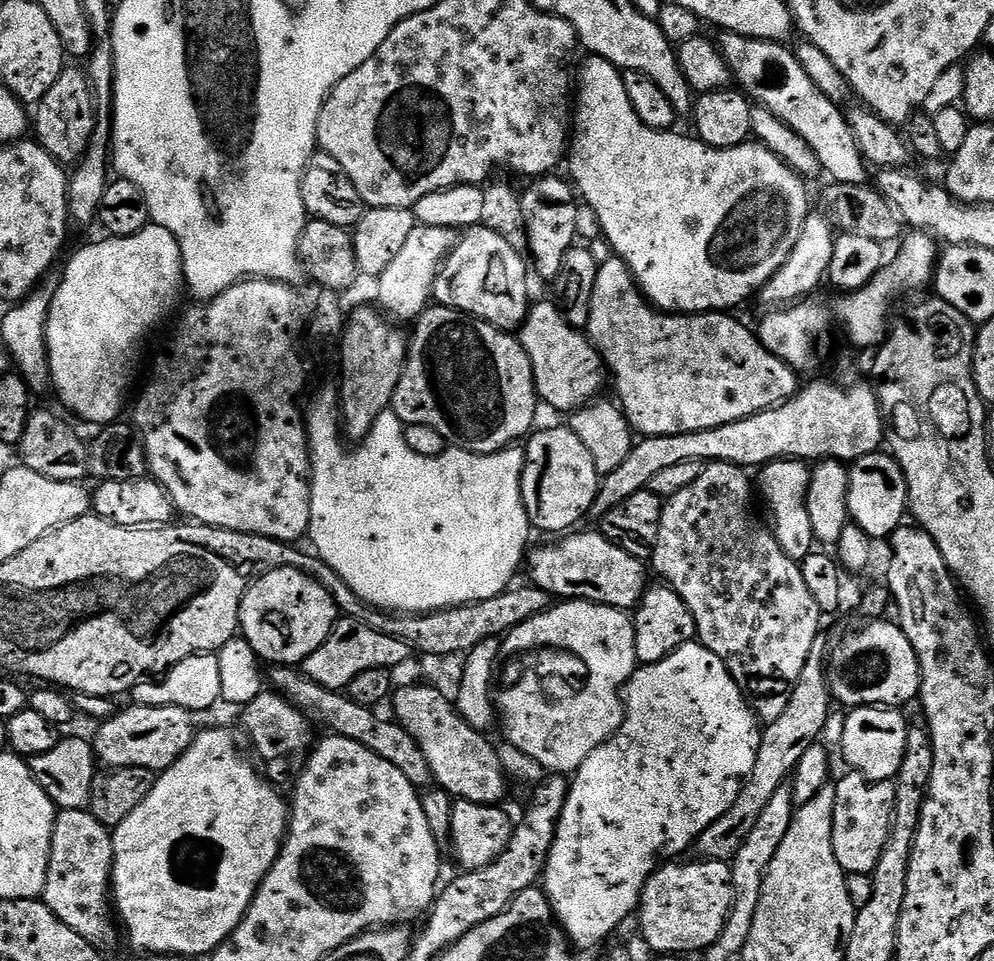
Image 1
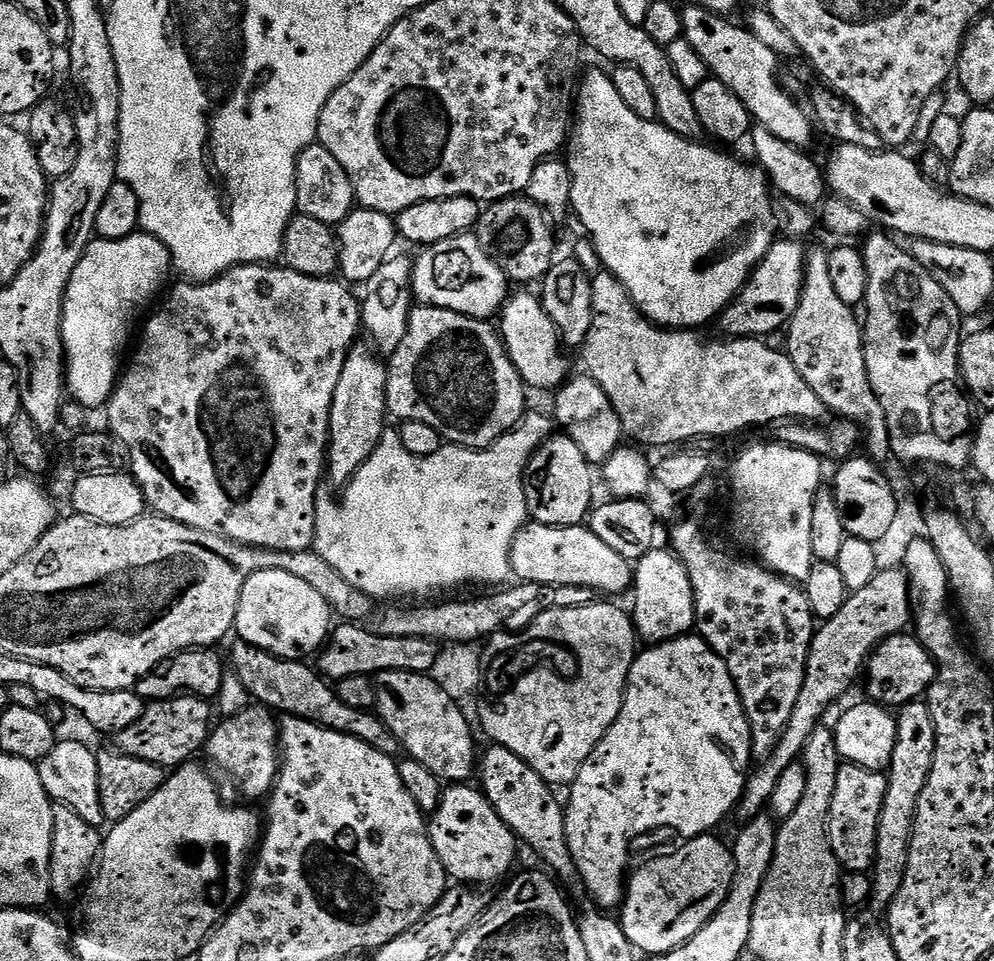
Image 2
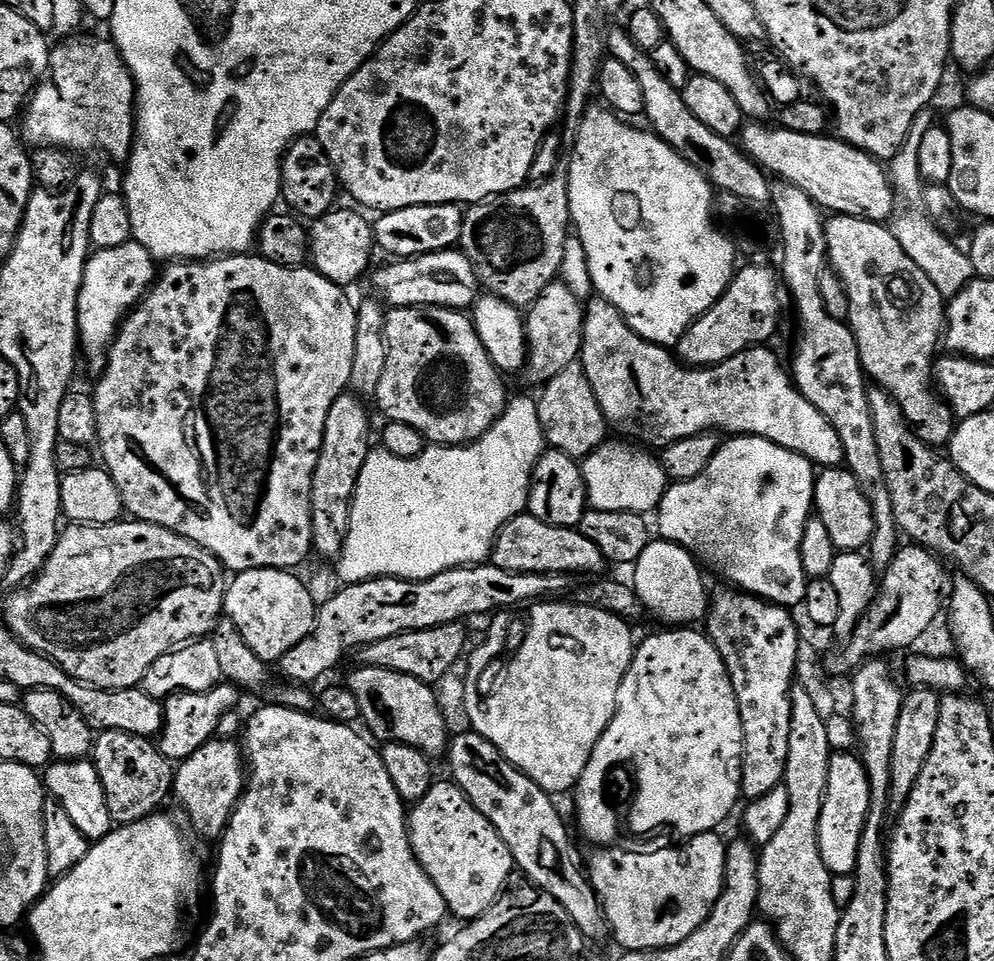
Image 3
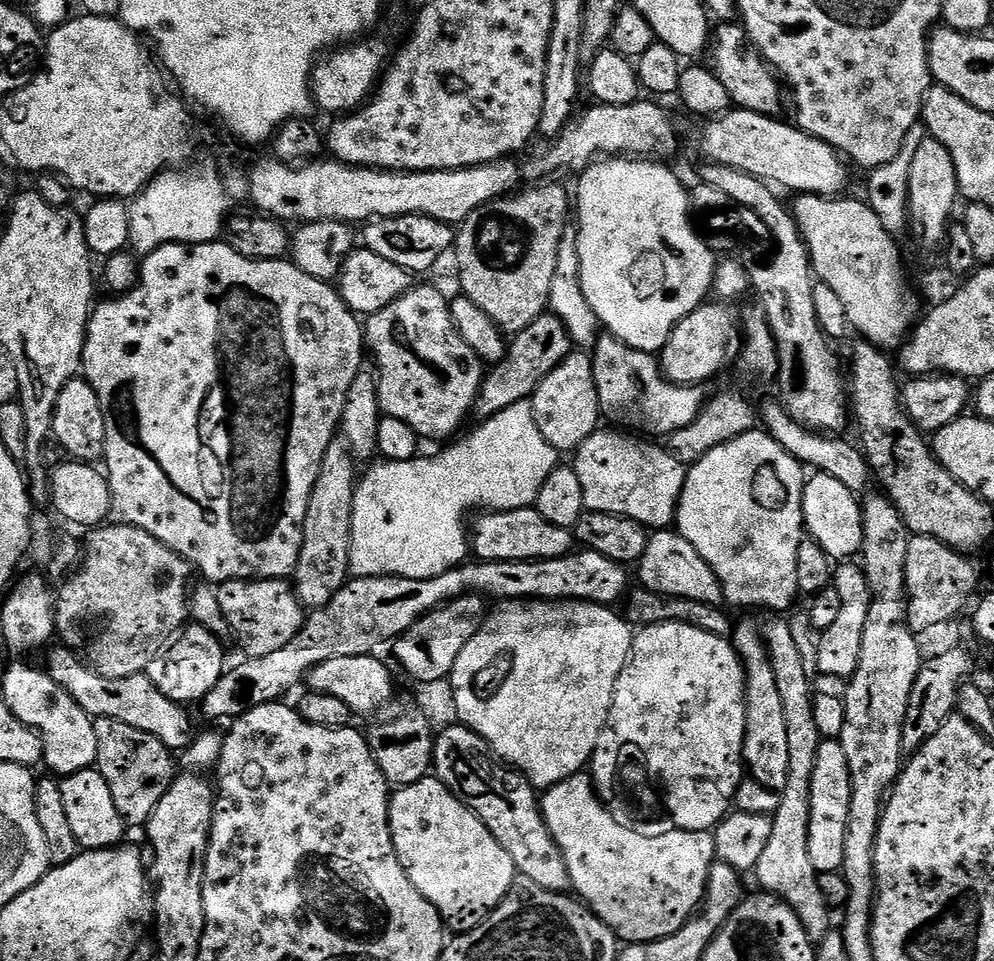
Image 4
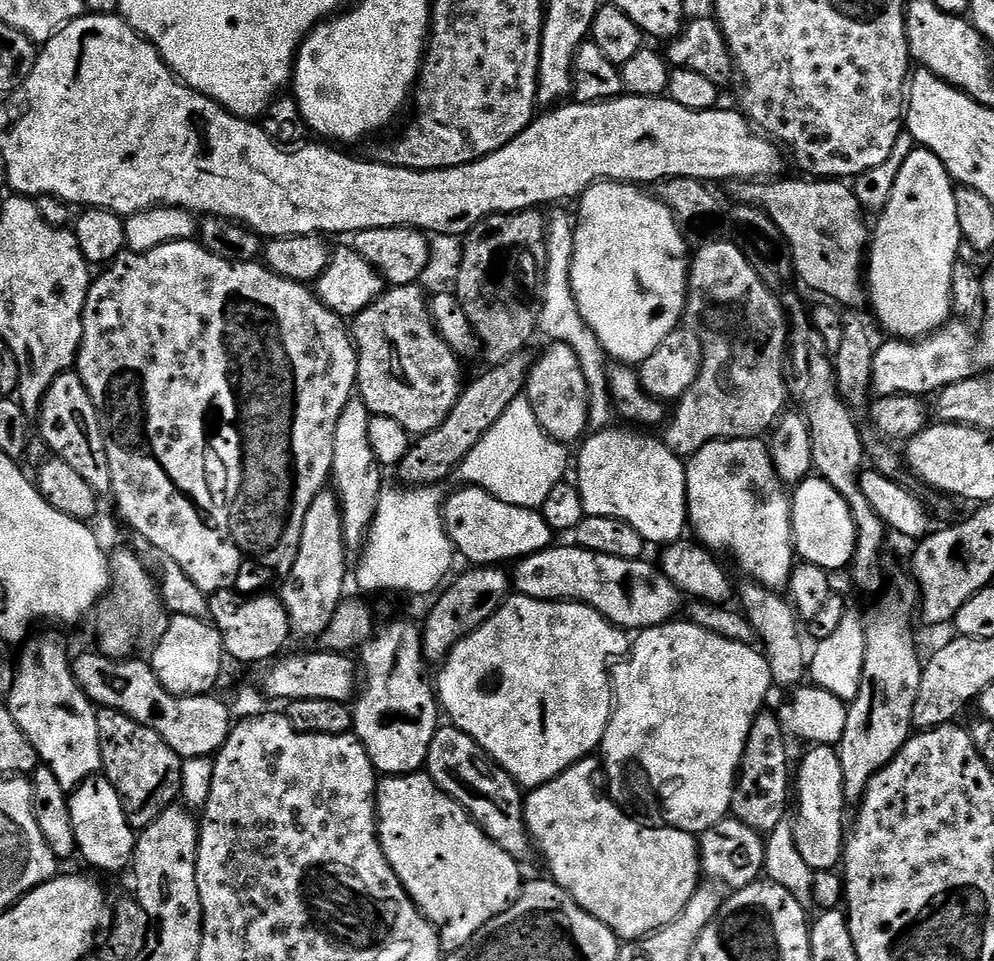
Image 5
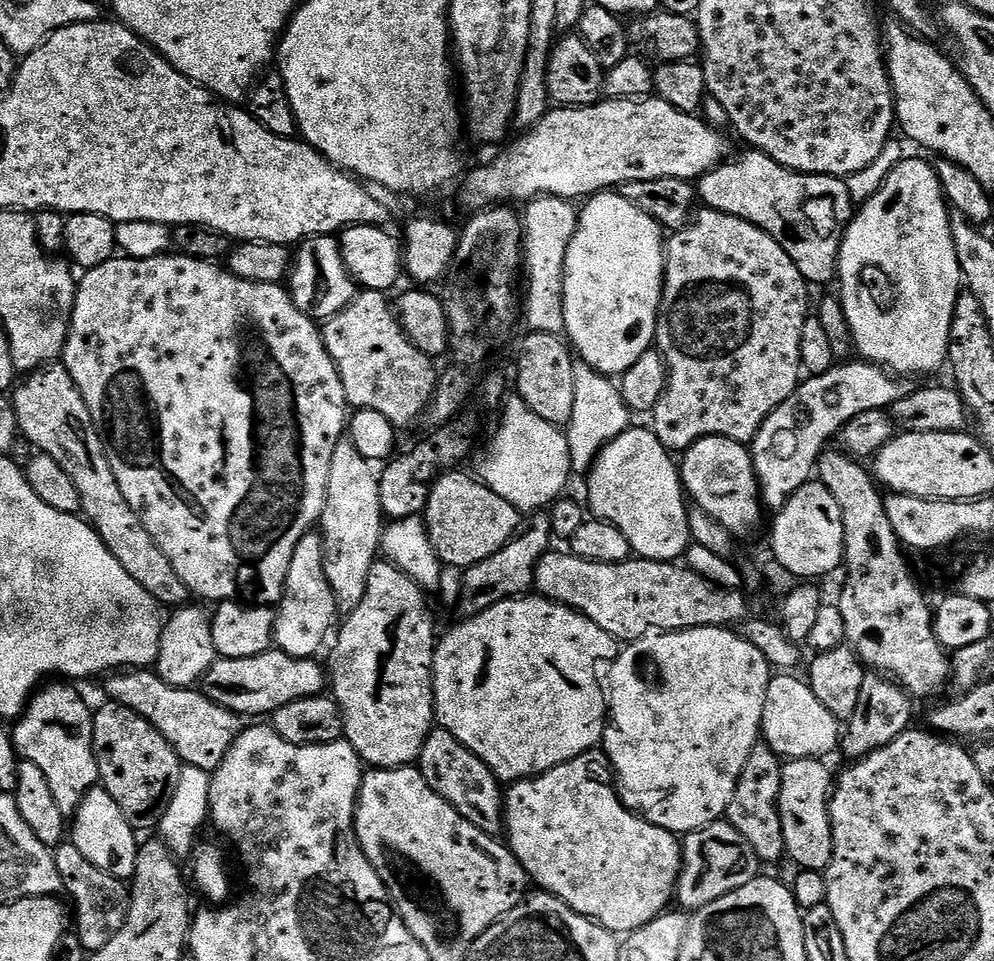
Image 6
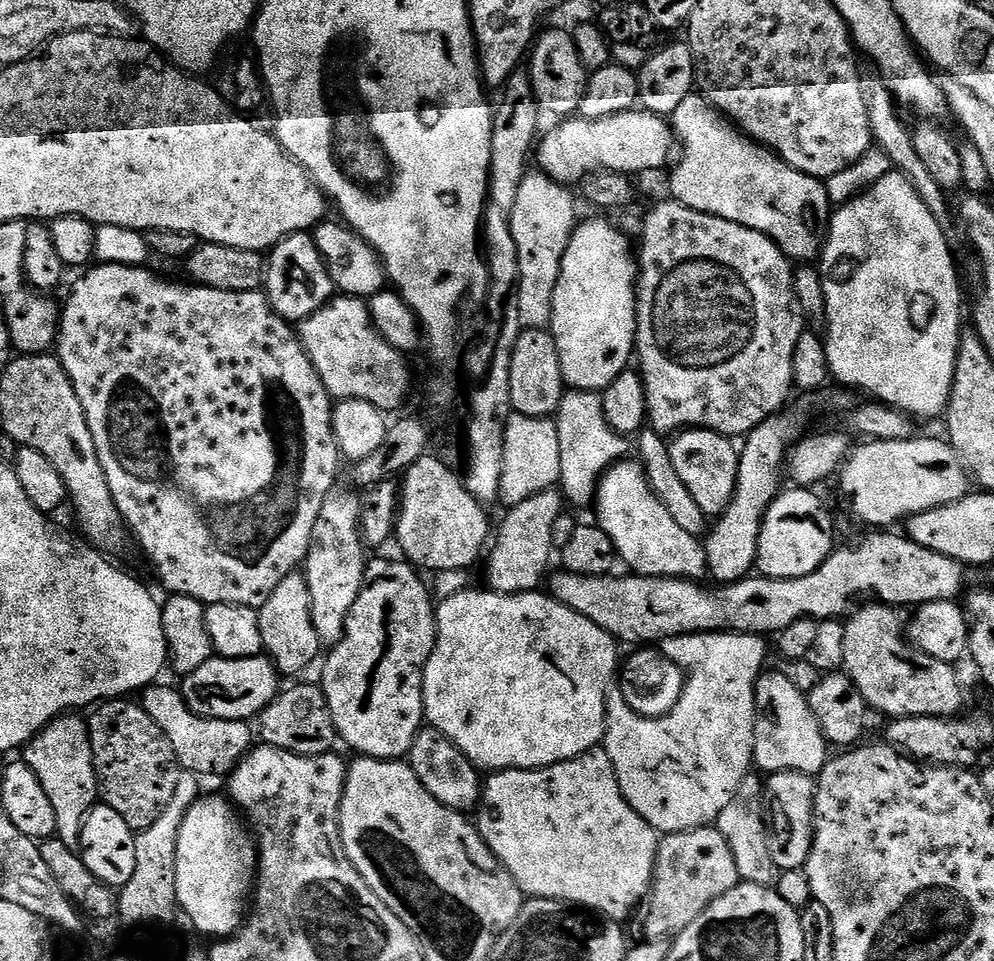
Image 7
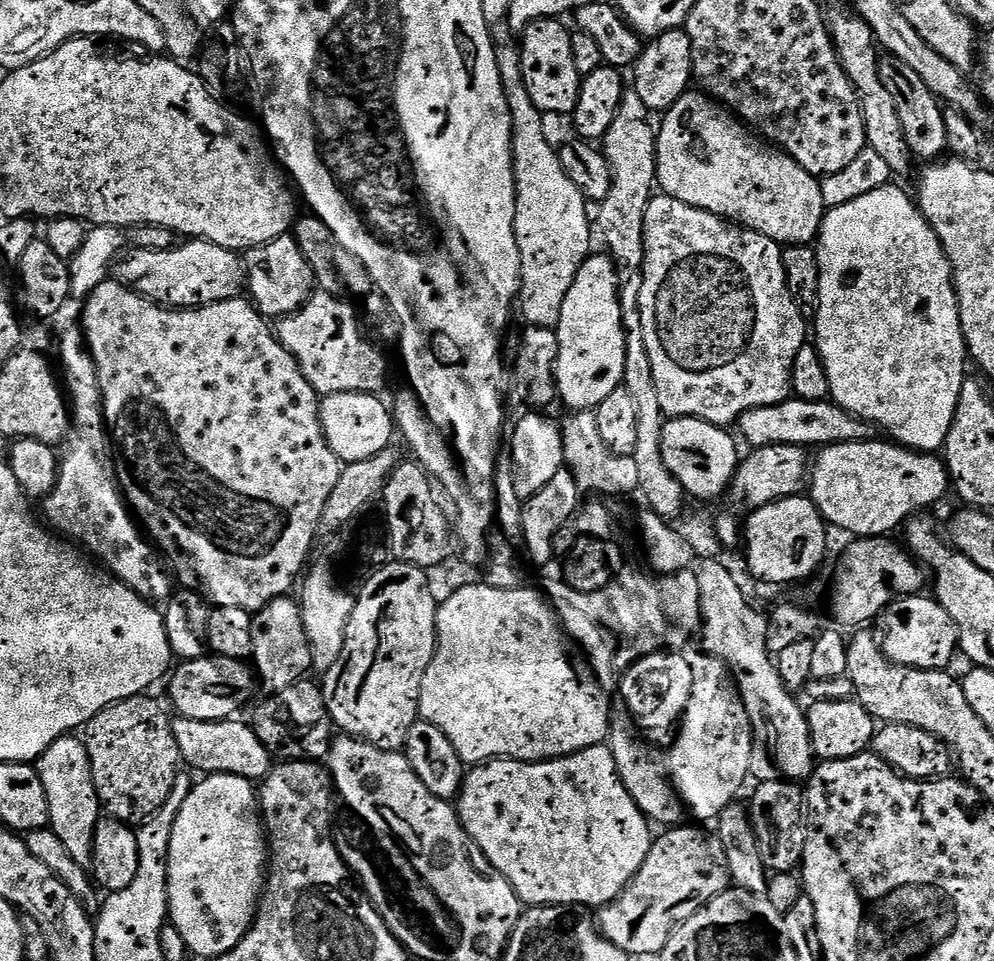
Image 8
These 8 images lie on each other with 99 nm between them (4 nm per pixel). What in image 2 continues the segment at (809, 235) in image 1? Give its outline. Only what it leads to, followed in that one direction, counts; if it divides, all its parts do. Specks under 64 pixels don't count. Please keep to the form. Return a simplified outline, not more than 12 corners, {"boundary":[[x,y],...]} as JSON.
{"boundary":[[777,242],[720,313],[728,338],[767,338],[798,310],[805,245]]}

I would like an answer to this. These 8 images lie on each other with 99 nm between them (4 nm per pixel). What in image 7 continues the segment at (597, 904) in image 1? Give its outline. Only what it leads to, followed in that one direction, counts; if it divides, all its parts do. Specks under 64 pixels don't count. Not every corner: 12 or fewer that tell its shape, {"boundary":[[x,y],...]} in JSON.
{"boundary":[[765,637],[663,641],[686,674],[602,747],[657,833],[715,825],[754,768]]}

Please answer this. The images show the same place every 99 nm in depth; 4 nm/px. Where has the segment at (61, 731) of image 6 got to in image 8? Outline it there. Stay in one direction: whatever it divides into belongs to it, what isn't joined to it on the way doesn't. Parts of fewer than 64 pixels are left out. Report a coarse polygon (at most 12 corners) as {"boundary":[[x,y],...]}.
{"boundary":[[58,738],[35,761],[48,823],[91,869],[102,809],[83,739]]}

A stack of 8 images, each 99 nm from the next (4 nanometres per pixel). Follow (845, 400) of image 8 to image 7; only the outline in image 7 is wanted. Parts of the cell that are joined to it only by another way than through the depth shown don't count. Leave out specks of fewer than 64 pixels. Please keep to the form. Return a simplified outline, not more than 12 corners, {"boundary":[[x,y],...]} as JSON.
{"boundary":[[893,170],[822,244],[829,373],[947,413],[960,276]]}

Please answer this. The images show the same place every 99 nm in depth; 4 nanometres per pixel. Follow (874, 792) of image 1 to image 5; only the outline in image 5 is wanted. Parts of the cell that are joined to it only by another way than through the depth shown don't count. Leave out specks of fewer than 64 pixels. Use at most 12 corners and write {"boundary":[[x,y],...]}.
{"boundary":[[809,747],[794,772],[794,842],[813,872],[846,843],[842,762]]}

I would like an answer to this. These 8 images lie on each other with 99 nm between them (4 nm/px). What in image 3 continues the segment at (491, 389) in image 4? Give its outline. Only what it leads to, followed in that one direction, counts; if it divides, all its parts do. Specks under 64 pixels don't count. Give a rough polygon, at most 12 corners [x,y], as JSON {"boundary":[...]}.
{"boundary":[[554,282],[526,312],[522,373],[543,386],[577,363],[585,305]]}

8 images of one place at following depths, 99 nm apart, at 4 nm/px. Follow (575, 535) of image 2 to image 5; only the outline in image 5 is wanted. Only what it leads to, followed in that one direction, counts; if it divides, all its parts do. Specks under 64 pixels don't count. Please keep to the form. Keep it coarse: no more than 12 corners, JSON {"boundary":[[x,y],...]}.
{"boundary":[[464,486],[442,508],[469,565],[553,547],[543,511]]}

